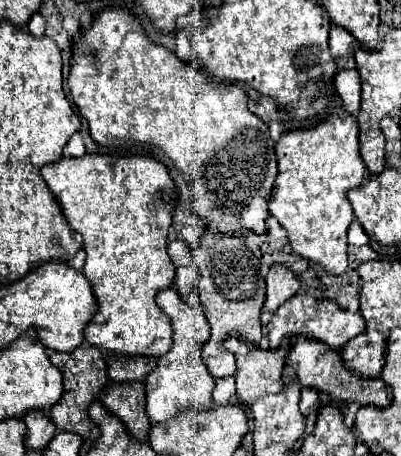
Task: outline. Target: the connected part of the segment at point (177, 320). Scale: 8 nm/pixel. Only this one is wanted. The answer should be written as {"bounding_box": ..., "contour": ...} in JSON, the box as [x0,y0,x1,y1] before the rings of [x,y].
{"bounding_box":[146,288,214,422],"contour":[[[164,288],[156,296],[156,304],[172,318],[174,342],[168,354],[158,358],[158,366],[146,376],[146,412],[152,422],[166,422],[188,406],[204,408],[212,404],[214,376],[202,360],[202,346],[210,338],[210,326],[202,306],[192,306],[180,298],[174,288]]]}

